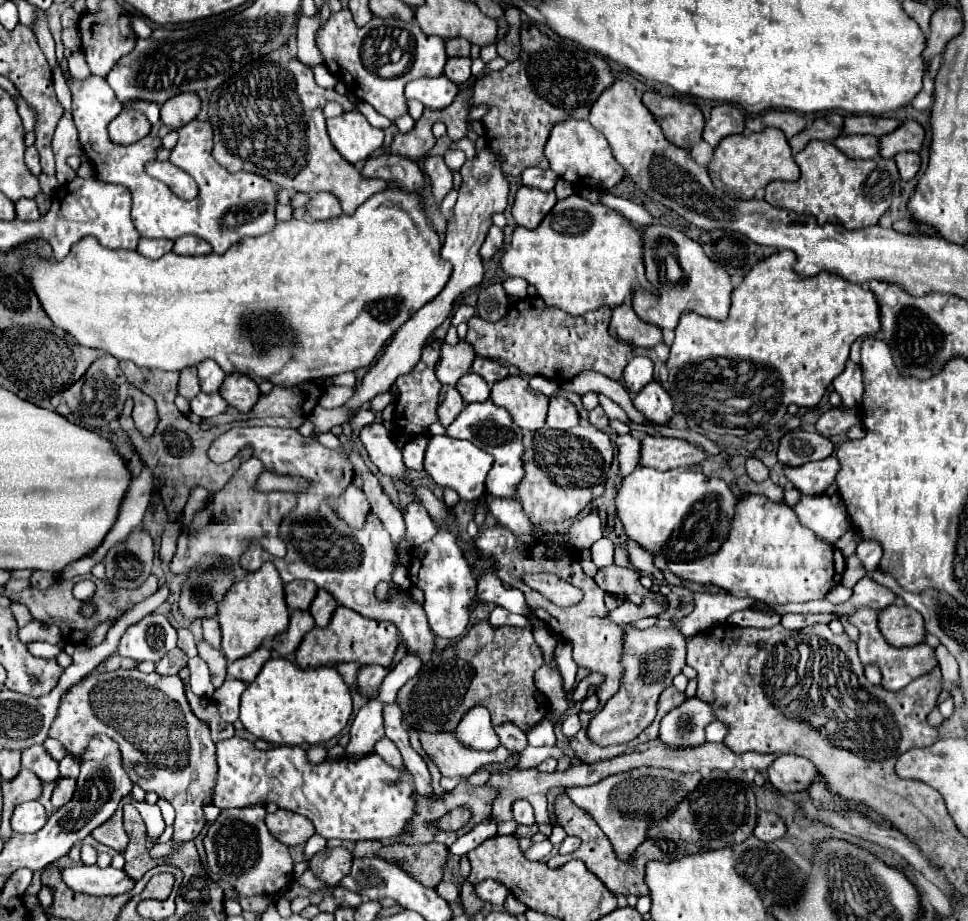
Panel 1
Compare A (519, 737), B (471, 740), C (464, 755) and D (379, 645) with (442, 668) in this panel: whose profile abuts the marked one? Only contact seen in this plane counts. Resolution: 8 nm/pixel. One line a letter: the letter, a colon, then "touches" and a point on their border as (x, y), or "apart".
A: touches (512, 723)
B: touches (472, 707)
C: touches (436, 731)
D: apart

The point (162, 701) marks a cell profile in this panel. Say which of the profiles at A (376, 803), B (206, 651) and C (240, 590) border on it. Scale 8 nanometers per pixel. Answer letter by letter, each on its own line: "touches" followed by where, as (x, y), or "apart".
A: touches (216, 772)
B: apart
C: apart

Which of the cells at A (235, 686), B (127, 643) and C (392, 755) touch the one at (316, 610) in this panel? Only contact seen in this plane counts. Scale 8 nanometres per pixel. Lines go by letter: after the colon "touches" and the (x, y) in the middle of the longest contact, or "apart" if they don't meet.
A: apart
B: apart
C: apart

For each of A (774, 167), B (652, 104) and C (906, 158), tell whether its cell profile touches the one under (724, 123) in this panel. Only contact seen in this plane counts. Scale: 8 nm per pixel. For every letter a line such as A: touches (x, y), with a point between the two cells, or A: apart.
A: touches (728, 135)
B: touches (702, 129)
C: apart

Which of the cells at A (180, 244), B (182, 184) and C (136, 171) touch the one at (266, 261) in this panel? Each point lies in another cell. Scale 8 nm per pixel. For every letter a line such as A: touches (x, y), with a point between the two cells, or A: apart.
A: touches (190, 255)
B: apart
C: touches (244, 237)

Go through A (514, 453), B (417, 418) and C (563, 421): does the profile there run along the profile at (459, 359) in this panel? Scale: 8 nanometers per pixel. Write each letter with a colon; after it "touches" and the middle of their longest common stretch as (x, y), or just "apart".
A: apart
B: touches (435, 365)
C: apart

